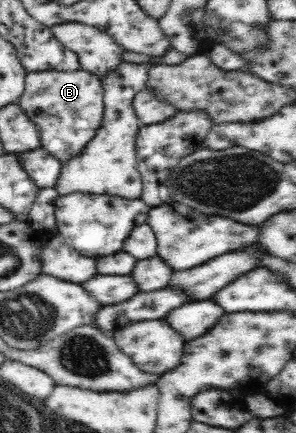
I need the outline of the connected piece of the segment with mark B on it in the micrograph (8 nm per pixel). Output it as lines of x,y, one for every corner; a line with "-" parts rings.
82,69
27,72
24,93
17,104
37,125
40,147
64,163
82,153
103,123
103,83
100,77

